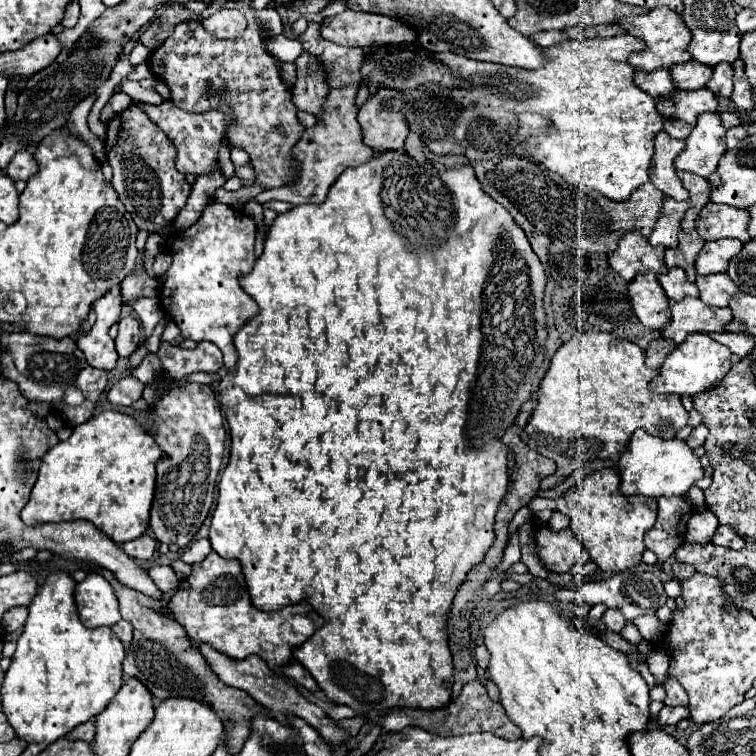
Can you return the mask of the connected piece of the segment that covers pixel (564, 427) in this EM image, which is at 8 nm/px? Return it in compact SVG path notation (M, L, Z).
M583 332L583 334L575 334L569 342L561 344L561 346L557 348L557 352L555 352L553 358L551 358L549 370L545 372L543 380L539 382L539 388L537 388L537 406L535 406L535 410L533 410L533 414L531 414L529 422L527 422L527 426L525 426L523 432L521 432L521 440L523 440L529 448L533 448L533 450L541 452L543 456L549 456L551 460L557 462L557 474L547 476L547 478L541 482L541 490L555 488L555 486L561 484L569 474L573 474L575 470L579 470L585 462L591 462L591 460L597 460L597 458L611 458L611 456L623 454L623 452L625 452L625 444L629 442L629 436L631 436L637 428L643 428L643 430L647 430L647 432L651 432L653 436L659 436L659 438L675 438L677 430L681 430L681 428L687 424L689 414L687 414L687 410L683 408L679 396L661 396L661 394L653 394L653 392L649 390L649 382L655 378L655 374L657 374L655 370L651 370L651 368L645 366L645 352L643 352L637 344L633 344L633 342L629 342L629 340L619 340L619 338L611 336L609 332Z

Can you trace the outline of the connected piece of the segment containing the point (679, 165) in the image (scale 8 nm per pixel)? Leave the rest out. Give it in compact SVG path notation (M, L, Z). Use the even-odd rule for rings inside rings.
M701 114L685 140L685 150L675 158L675 168L707 178L715 172L725 150L725 128L719 114Z

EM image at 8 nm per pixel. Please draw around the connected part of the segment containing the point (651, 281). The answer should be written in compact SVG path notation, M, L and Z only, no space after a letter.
M653 272L629 282L629 298L633 312L643 326L661 332L669 324L669 300Z

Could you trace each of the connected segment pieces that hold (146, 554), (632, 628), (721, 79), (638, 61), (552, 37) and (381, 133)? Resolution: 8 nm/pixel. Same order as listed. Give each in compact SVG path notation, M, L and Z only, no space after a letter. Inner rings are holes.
M147 534L121 544L125 554L129 554L131 558L141 558L141 560L151 560L153 552L155 552L155 546L157 546L157 542Z
M628 622L620 634L626 641L634 646L638 646L639 641L642 640L637 627L632 622Z
M715 64L713 66L713 76L711 76L707 88L713 94L719 94L719 96L731 96L731 92L733 92L731 64Z
M653 8L641 16L627 16L625 20L619 20L617 24L627 34L645 42L645 50L633 52L633 56L629 56L629 64L643 70L643 72L651 72L657 68L669 70L671 66L675 66L679 62L691 60L691 54L687 52L687 44L691 42L691 32L685 26L685 22L681 20L681 16L677 12L673 12L671 8Z
M549 30L549 32L539 32L539 34L533 34L529 36L533 44L541 46L541 48L547 48L547 46L555 46L557 42L561 40L569 40L563 32L557 32L557 30Z
M379 90L375 96L369 96L365 106L359 110L359 124L363 128L363 140L369 148L375 152L387 152L387 150L405 150L405 138L409 134L407 122L403 118L401 108L405 106L405 100L401 98L401 92L397 90Z

